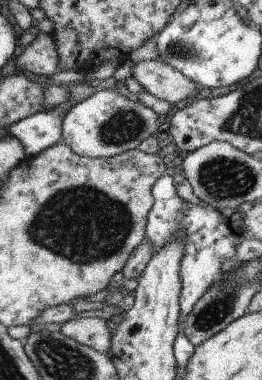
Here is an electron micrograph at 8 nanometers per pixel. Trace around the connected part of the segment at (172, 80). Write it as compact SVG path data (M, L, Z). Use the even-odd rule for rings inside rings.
M161 60L139 61L132 70L134 78L146 92L157 98L167 100L170 104L181 102L195 96L198 88L196 82L190 81L172 66L166 65Z

